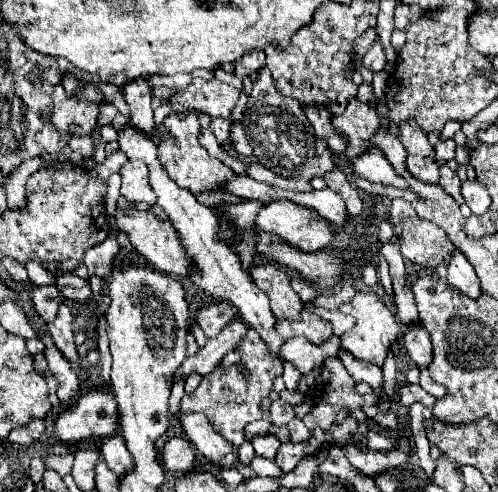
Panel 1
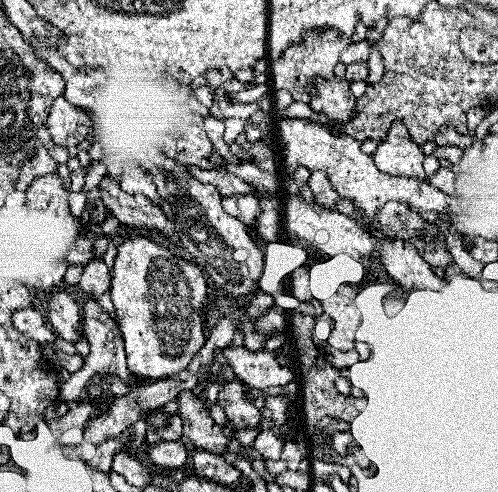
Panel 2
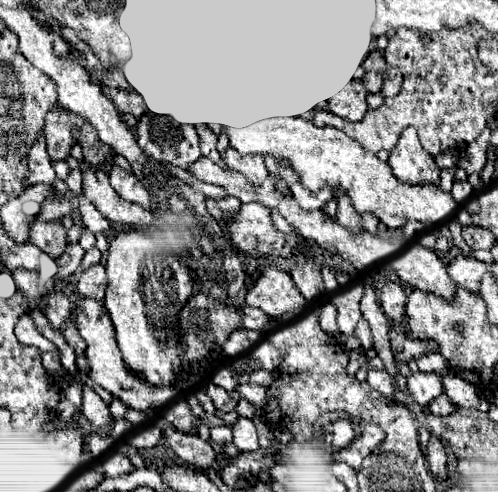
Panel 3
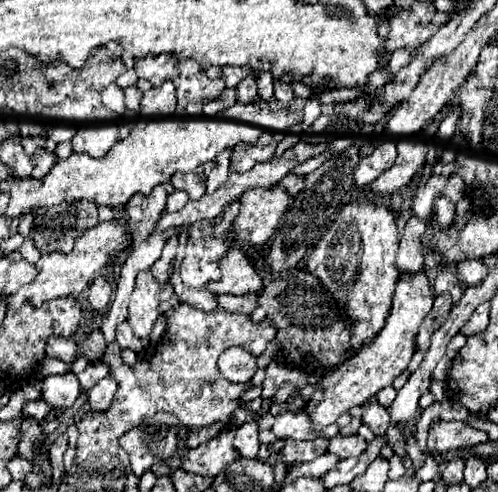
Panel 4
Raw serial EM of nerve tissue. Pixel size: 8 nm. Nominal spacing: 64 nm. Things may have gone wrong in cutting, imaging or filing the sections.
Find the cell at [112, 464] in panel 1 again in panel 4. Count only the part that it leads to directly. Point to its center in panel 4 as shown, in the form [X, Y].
[370, 485]

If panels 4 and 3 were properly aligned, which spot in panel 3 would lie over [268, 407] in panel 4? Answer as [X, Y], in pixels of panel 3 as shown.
[219, 400]

